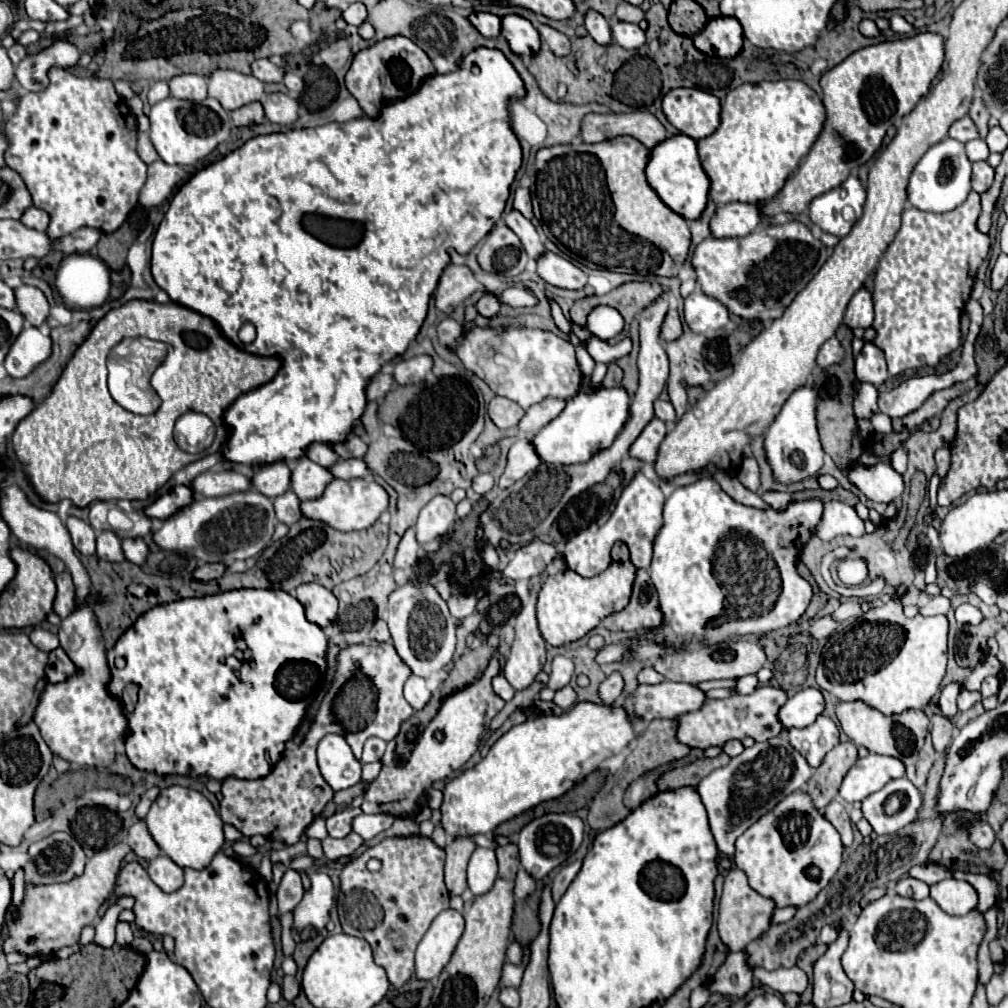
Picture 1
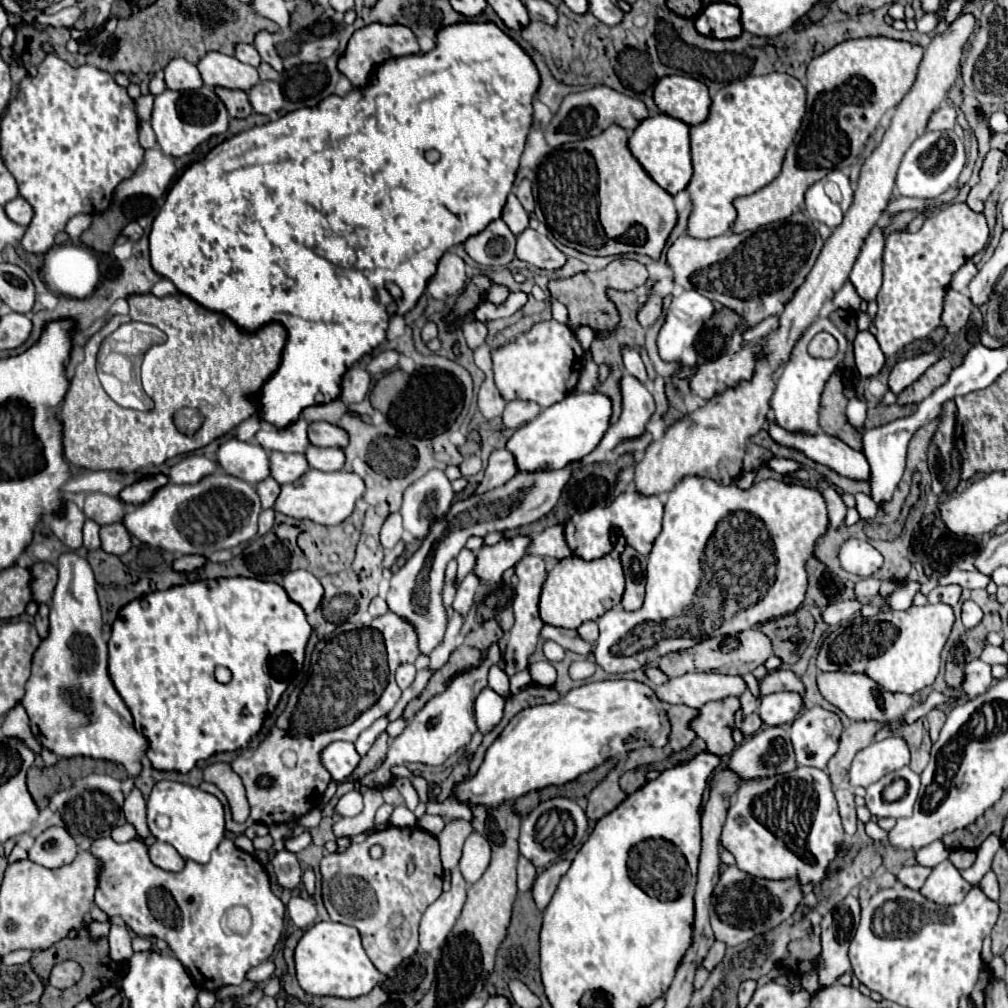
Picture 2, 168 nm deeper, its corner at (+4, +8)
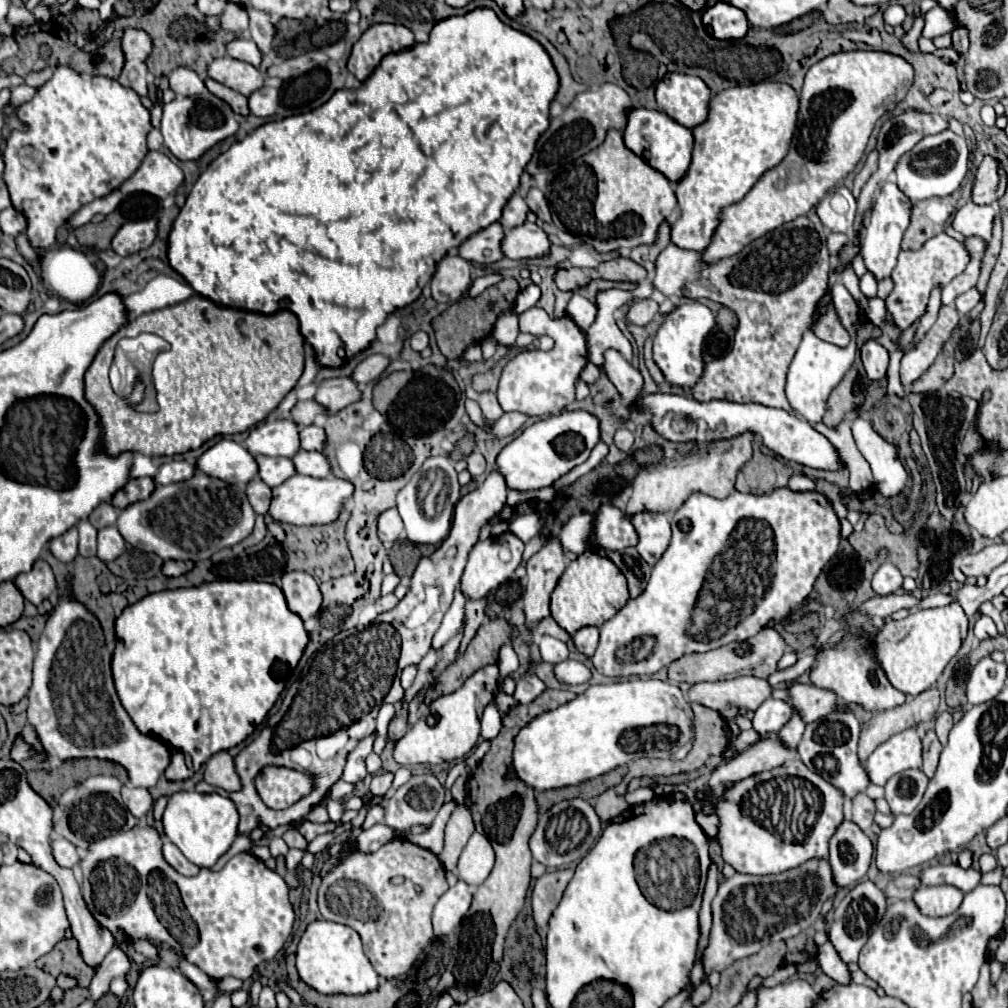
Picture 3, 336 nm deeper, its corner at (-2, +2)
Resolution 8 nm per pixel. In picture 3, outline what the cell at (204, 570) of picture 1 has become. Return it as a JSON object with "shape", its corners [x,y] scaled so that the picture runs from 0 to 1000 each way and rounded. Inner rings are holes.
{"shape":[[[166,556],[166,558],[162,560],[160,567],[162,567],[164,571],[180,571],[180,569],[188,567],[189,563],[191,563],[191,560],[189,560],[189,558],[178,558],[178,556]]]}

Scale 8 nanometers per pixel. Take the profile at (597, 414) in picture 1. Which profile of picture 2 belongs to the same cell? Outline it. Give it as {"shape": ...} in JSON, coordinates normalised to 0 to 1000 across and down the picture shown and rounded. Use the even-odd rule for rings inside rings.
{"shape":[[[568,389],[557,399],[535,409],[531,417],[517,423],[503,438],[515,466],[553,466],[576,456],[578,446],[588,448],[600,433],[606,417],[606,395],[596,389]]]}

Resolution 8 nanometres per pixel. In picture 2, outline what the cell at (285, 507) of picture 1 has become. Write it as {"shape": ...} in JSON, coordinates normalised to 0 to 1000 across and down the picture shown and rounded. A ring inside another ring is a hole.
{"shape":[[[265,474],[255,480],[255,488],[259,492],[261,506],[265,506],[265,504],[271,504],[271,500],[275,498],[275,492],[279,490],[279,482],[271,474]]]}

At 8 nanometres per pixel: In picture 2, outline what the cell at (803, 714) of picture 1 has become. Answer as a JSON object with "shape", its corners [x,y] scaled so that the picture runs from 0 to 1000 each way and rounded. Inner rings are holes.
{"shape":[[[771,687],[755,694],[753,710],[761,720],[785,718],[797,702],[797,692],[791,687]]]}

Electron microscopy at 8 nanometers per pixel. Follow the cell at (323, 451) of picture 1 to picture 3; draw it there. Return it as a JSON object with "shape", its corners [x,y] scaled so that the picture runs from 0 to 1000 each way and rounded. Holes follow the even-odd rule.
{"shape":[[[289,415],[263,417],[247,429],[243,442],[251,452],[261,450],[289,454],[297,446],[297,425]]]}

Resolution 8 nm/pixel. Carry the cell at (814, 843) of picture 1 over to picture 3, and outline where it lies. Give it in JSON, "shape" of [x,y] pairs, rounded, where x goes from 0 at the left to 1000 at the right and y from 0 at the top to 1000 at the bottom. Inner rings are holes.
{"shape":[[[793,752],[771,760],[769,764],[753,766],[745,772],[737,772],[737,776],[729,776],[729,780],[723,780],[717,786],[717,792],[709,796],[697,786],[689,786],[689,794],[695,798],[697,808],[711,808],[711,835],[715,841],[715,851],[735,867],[773,867],[797,857],[803,851],[820,851],[822,833],[828,827],[828,821],[836,815],[836,788],[813,768],[797,760]]]}

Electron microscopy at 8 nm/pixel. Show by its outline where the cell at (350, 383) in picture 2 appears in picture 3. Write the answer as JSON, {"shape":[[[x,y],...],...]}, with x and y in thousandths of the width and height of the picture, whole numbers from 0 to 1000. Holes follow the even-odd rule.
{"shape":[[[326,375],[314,383],[311,397],[318,401],[324,407],[324,411],[332,411],[342,403],[354,399],[356,395],[358,389],[348,375]]]}

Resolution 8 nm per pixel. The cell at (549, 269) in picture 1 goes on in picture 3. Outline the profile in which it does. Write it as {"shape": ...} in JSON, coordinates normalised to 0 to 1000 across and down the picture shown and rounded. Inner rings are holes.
{"shape":[[[527,220],[511,224],[511,228],[501,228],[499,234],[499,252],[509,258],[539,254],[545,250],[545,244],[547,240],[543,232]]]}

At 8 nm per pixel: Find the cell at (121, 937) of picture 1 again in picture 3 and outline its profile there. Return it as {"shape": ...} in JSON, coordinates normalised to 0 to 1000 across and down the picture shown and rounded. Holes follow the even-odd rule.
{"shape":[[[114,938],[104,948],[104,952],[100,954],[100,958],[96,960],[96,964],[90,972],[90,978],[88,978],[90,992],[98,992],[102,986],[106,986],[110,972],[124,968],[128,964],[128,960],[130,960],[130,952],[126,950],[126,946],[118,938]]]}

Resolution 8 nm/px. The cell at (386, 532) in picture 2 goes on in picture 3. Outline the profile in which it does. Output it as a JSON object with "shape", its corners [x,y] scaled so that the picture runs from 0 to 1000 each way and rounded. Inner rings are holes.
{"shape":[[[388,504],[388,506],[382,506],[380,510],[376,510],[374,528],[376,528],[378,538],[384,540],[384,542],[392,540],[398,534],[398,530],[400,530],[400,518],[398,518],[398,512],[396,512],[394,504]]]}

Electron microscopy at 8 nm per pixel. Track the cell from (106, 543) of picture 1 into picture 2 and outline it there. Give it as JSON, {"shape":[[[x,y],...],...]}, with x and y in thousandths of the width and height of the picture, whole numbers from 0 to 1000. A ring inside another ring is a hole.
{"shape":[[[86,516],[82,522],[82,542],[86,546],[98,546],[100,544],[100,534],[98,534],[100,522],[92,516]]]}

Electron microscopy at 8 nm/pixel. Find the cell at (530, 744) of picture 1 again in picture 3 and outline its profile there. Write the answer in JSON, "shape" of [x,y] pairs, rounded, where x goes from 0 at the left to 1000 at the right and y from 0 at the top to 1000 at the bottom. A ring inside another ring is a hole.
{"shape":[[[650,673],[584,681],[570,694],[533,710],[515,726],[509,764],[537,786],[576,778],[638,750],[678,754],[689,734],[688,706],[684,710],[678,702],[674,681]]]}

